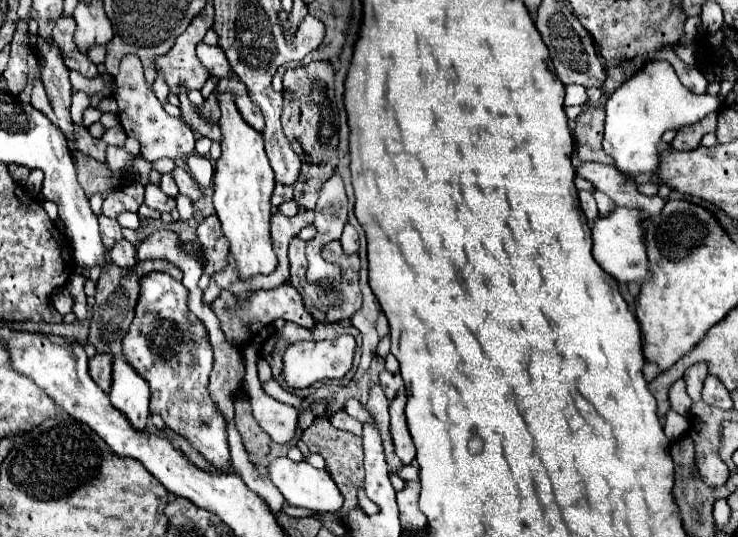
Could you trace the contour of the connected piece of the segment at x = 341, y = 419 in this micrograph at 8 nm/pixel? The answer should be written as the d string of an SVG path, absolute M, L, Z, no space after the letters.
M345 409L333 411L333 413L331 413L331 423L333 423L335 427L339 427L339 429L347 429L347 431L351 431L351 433L355 433L355 435L361 435L361 423L359 423L355 417L351 417Z

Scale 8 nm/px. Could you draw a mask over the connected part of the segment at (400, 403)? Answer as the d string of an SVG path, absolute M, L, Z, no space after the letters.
M397 395L391 401L391 407L389 407L389 413L391 413L391 437L393 437L397 457L403 461L403 465L409 465L415 459L415 445L413 445L413 439L409 435L403 409L405 409L405 395Z

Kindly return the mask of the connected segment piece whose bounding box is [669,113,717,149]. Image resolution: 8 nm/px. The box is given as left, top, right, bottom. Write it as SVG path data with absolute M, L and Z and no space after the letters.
M709 113L705 119L693 123L693 125L679 127L677 137L669 145L669 149L695 149L695 147L699 147L701 137L709 131L715 131L715 127L717 127L717 113Z

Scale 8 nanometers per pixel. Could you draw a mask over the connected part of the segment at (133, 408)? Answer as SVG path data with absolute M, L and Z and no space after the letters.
M123 355L113 357L113 385L109 399L131 421L131 425L145 429L149 417L149 387L147 381L131 365L127 365Z

